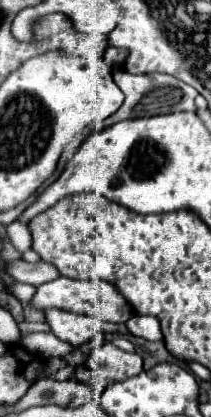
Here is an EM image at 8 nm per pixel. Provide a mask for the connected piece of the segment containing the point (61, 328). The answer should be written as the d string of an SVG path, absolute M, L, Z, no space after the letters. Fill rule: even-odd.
M48 308L44 314L52 334L72 346L80 346L88 342L102 330L102 322L92 316L64 312L58 308Z

